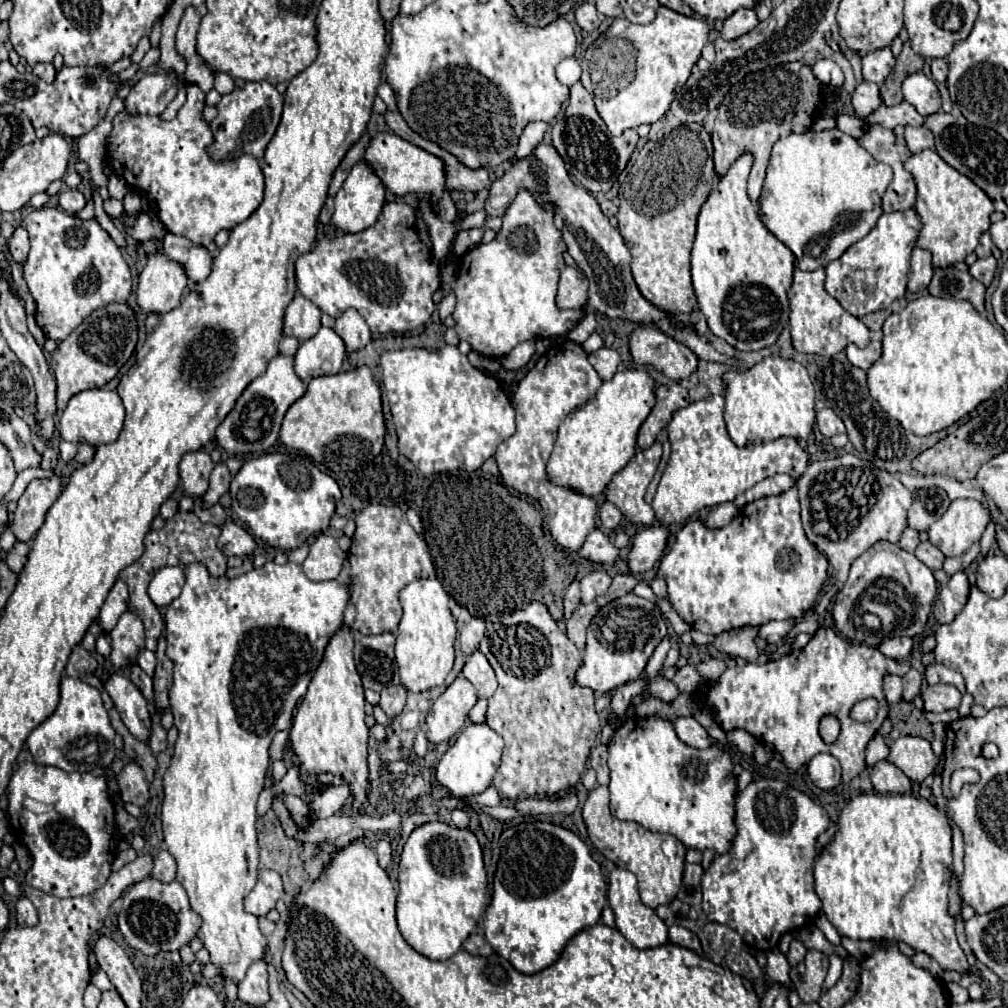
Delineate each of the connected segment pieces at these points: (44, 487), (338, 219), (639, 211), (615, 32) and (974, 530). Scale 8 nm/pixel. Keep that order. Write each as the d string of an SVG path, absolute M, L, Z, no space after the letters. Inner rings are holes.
M55 472L53 478L33 480L23 496L17 502L17 510L13 512L11 530L19 542L29 542L45 520L45 512L59 498L63 488L61 472Z
M359 160L359 164L351 168L347 180L343 182L341 190L335 196L335 212L333 212L331 224L343 232L363 232L377 222L379 212L383 210L385 202L387 200L385 200L383 182L379 180L379 176L373 172L373 168L365 160Z
M679 126L671 130L659 142L647 142L639 152L633 166L621 174L619 186L619 230L627 248L633 256L631 272L635 284L645 300L655 304L659 310L669 314L691 314L695 308L695 292L691 286L689 256L695 238L695 224L701 204L711 192L711 168L713 168L713 146L703 126Z
M659 6L657 18L645 26L631 24L627 18L615 18L615 22L607 28L607 32L589 46L589 50L593 52L587 58L587 68L593 84L593 100L607 128L615 136L619 136L627 128L653 124L659 118L663 118L665 112L671 108L675 90L683 86L691 76L691 68L697 64L703 46L711 44L711 32L713 32L713 26L709 26L705 20L677 14L665 6ZM633 42L641 42L641 46L637 48Z
M953 500L947 512L931 524L929 542L945 556L961 556L981 538L989 512L977 500Z

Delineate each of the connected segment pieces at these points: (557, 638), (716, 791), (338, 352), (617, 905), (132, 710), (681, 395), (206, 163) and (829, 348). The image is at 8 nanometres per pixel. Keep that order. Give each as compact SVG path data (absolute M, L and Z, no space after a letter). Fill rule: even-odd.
M531 602L527 608L517 610L495 628L491 652L485 652L485 656L489 658L499 682L499 688L489 698L485 724L499 732L499 736L505 740L503 760L493 778L501 798L553 798L569 786L575 786L587 768L589 750L601 730L599 716L593 708L593 692L575 682L581 652L551 618L547 606L543 602Z
M633 718L615 730L609 742L609 768L611 768L611 814L619 820L633 820L645 830L671 834L681 840L687 848L695 850L715 850L725 854L735 836L735 788L737 780L729 774L733 764L729 754L711 746L707 750L697 750L683 744L671 726L671 722L661 718Z
M321 328L313 338L305 340L295 354L295 372L307 384L317 376L323 376L321 364L329 360L333 364L331 374L337 374L345 360L345 342L333 328Z
M615 868L609 872L609 892L607 892L609 906L615 914L615 928L635 946L635 948L657 948L667 942L667 926L665 922L655 916L655 910L645 906L639 898L637 878L629 870Z
M111 674L105 682L103 682L105 692L111 696L123 724L129 728L129 732L139 738L139 740L147 740L149 738L149 730L151 730L151 716L147 710L147 700L143 698L141 690L125 676L119 674Z
M673 382L669 386L659 386L657 388L657 404L639 430L637 446L649 448L655 442L657 434L669 424L671 416L679 408L685 408L687 404L689 404L689 394L687 394L687 388L683 388L681 384Z
M189 84L187 102L173 120L163 120L149 114L127 114L119 112L113 118L113 130L107 136L107 164L121 176L133 190L151 192L155 202L155 214L163 228L171 234L185 236L193 244L207 246L213 242L219 230L231 230L233 226L247 220L257 206L263 202L263 170L255 156L239 156L231 160L213 160L207 148L213 144L213 132L209 122L203 118L205 92L197 84Z
M799 268L795 270L795 280L793 286L789 288L789 304L791 304L789 324L791 324L793 348L797 352L809 352L819 356L835 356L843 352L847 344L865 348L869 344L867 326L859 318L843 310L841 304L825 292L823 280L825 280L823 268L817 268L813 272L803 272Z

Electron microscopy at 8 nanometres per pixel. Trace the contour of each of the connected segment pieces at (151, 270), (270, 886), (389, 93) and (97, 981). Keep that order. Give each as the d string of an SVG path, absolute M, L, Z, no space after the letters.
M147 254L147 264L139 274L137 302L145 312L165 314L179 304L187 284L189 276L181 264L163 254Z
M261 870L255 888L245 898L245 908L253 916L265 916L269 910L275 908L281 896L283 896L281 876L273 870Z
M383 78L383 82L381 82L381 86L377 88L377 96L387 104L387 108L389 110L395 110L397 106L395 106L395 96L393 96L393 90L391 90L391 86L387 84L387 80Z
M95 970L93 976L91 976L91 982L93 982L99 990L111 990L111 988L113 988L111 980L107 978L107 974L105 974L103 970Z

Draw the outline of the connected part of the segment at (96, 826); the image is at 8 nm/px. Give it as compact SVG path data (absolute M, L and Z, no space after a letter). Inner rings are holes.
M29 750L19 752L17 762L15 762L15 772L7 786L7 798L9 798L7 812L9 812L11 832L19 840L23 840L23 844L29 848L29 852L33 856L33 866L25 876L25 882L29 886L39 888L39 890L59 896L59 898L69 898L69 896L85 896L105 884L105 880L111 874L111 862L117 856L115 847L118 842L118 840L113 840L115 820L113 820L113 804L109 800L107 790L109 788L107 788L105 776L93 776L89 772L65 772L55 766L43 766L33 760ZM25 798L47 804L49 810L35 814L35 812L27 810Z

